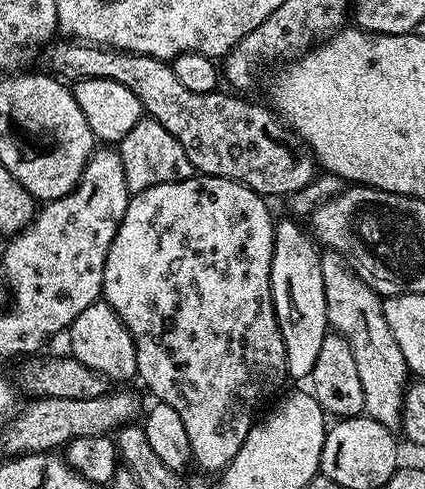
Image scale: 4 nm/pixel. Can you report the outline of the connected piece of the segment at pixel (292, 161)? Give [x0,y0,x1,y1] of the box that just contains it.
[45,37,317,197]

